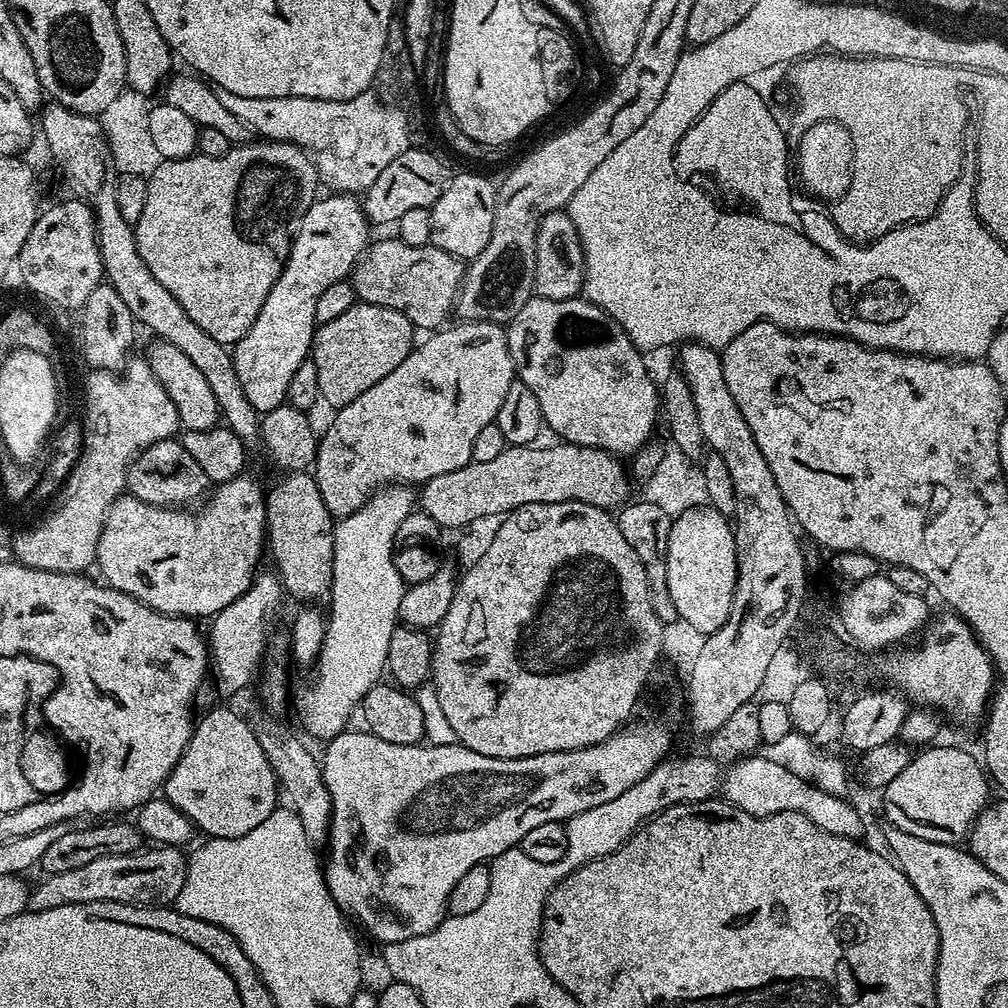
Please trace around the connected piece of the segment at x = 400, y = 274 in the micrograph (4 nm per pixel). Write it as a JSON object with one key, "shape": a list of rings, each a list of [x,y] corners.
{"shape":[[[399,238],[391,239],[369,243],[353,268],[350,279],[357,301],[398,310],[398,314],[406,314],[413,329],[439,329],[447,321],[444,319],[453,315],[456,295],[464,281],[465,261],[446,254],[446,250],[438,250],[431,242],[406,246]]]}

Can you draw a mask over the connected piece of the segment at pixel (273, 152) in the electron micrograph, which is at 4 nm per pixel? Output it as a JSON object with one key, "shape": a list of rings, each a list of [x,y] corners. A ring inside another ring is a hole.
{"shape":[[[260,138],[260,139],[257,139],[257,140],[256,140],[256,142],[257,142],[257,144],[252,144],[252,143],[253,143],[253,142],[245,142],[245,143],[242,143],[242,144],[238,144],[238,145],[235,145],[235,146],[232,146],[232,147],[229,147],[229,150],[228,150],[228,152],[227,152],[227,153],[226,153],[226,154],[222,154],[222,158],[206,158],[206,157],[205,157],[205,156],[201,156],[201,155],[199,155],[199,154],[193,154],[193,155],[191,155],[191,156],[187,156],[187,157],[186,157],[186,158],[182,158],[182,159],[181,159],[181,160],[161,160],[161,162],[160,162],[160,165],[158,165],[158,167],[157,167],[157,169],[156,169],[156,170],[154,170],[154,171],[153,171],[153,172],[152,172],[152,175],[151,175],[151,176],[149,176],[149,177],[147,177],[147,181],[148,181],[148,189],[147,189],[147,190],[146,190],[146,206],[145,206],[145,207],[144,207],[144,208],[143,208],[143,210],[142,210],[142,218],[138,218],[138,222],[137,222],[137,223],[136,223],[136,224],[135,224],[135,225],[134,225],[134,231],[135,231],[135,233],[136,233],[136,245],[137,245],[137,246],[138,246],[138,254],[142,254],[142,262],[146,262],[146,266],[150,266],[150,274],[154,274],[154,278],[158,278],[158,282],[162,282],[162,286],[166,286],[166,290],[170,290],[170,294],[174,294],[174,298],[178,298],[178,306],[182,306],[182,310],[186,310],[186,314],[190,314],[190,318],[194,318],[194,322],[196,322],[196,323],[197,323],[197,324],[198,324],[198,326],[200,326],[200,327],[201,327],[201,328],[202,328],[202,330],[204,330],[204,331],[205,331],[205,332],[206,332],[206,334],[210,334],[210,338],[214,338],[214,342],[218,342],[218,343],[219,343],[219,344],[222,344],[222,345],[225,345],[225,346],[235,346],[235,344],[237,344],[237,343],[238,343],[238,341],[240,341],[240,340],[241,340],[241,338],[243,338],[243,337],[244,337],[244,335],[245,335],[245,334],[246,334],[246,333],[247,333],[247,332],[248,332],[248,331],[249,331],[249,330],[250,330],[250,326],[254,326],[254,318],[258,318],[258,310],[262,310],[262,302],[266,302],[266,294],[270,294],[270,290],[271,290],[271,289],[272,289],[272,287],[273,287],[273,286],[274,286],[274,282],[278,282],[278,278],[279,278],[279,277],[280,277],[280,270],[281,270],[281,267],[282,267],[282,256],[281,256],[281,253],[284,253],[284,254],[286,254],[286,253],[287,253],[287,252],[288,252],[288,251],[289,251],[289,250],[291,250],[291,249],[292,249],[292,238],[293,238],[293,235],[294,235],[294,232],[293,232],[293,229],[292,229],[292,228],[291,228],[291,227],[290,227],[290,228],[289,228],[289,229],[288,229],[288,224],[292,224],[292,225],[295,225],[295,224],[296,224],[296,223],[297,223],[297,221],[299,221],[299,219],[300,219],[300,217],[302,217],[302,216],[304,216],[304,215],[305,215],[305,214],[306,214],[306,210],[307,210],[307,209],[308,209],[308,208],[309,208],[309,207],[310,207],[310,205],[311,205],[311,204],[312,204],[312,202],[313,202],[313,200],[315,200],[315,199],[317,199],[317,196],[318,196],[318,191],[317,191],[317,192],[316,192],[316,186],[317,186],[317,187],[318,187],[318,179],[317,179],[317,175],[316,175],[316,168],[315,168],[315,166],[314,166],[314,164],[313,164],[313,163],[312,163],[312,157],[311,157],[311,156],[310,156],[310,155],[309,155],[309,154],[308,154],[308,153],[307,153],[307,152],[305,152],[305,151],[304,151],[304,149],[302,149],[302,148],[299,148],[299,146],[298,146],[298,145],[294,145],[294,144],[289,144],[289,143],[284,143],[284,142],[282,142],[282,141],[274,141],[274,140],[267,140],[267,139],[263,139],[263,138]],[[248,228],[277,228],[277,230],[278,230],[278,231],[280,231],[280,248],[281,248],[281,253],[280,253],[280,256],[279,256],[279,254],[278,254],[278,253],[276,253],[276,248],[275,248],[275,246],[274,246],[274,245],[272,245],[272,244],[267,244],[267,242],[266,242],[266,241],[264,241],[264,240],[259,240],[259,238],[258,238],[258,237],[256,237],[256,236],[255,236],[255,234],[254,234],[254,233],[252,233],[252,232],[251,232],[251,230],[250,230],[250,229],[248,229]]]}

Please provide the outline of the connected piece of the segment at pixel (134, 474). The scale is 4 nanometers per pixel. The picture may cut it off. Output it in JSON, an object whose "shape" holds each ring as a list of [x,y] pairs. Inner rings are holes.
{"shape":[[[173,438],[154,442],[132,461],[132,465],[128,467],[126,488],[131,495],[147,504],[159,508],[178,508],[195,505],[209,491],[210,481],[206,474],[202,474],[198,462],[194,462],[194,457],[190,455],[190,450],[186,450],[184,443]]]}

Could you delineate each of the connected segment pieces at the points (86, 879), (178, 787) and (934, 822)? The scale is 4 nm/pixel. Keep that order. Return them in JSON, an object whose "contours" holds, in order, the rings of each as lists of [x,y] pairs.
{"contours":[[[[148,846],[139,852],[118,854],[117,856],[99,856],[94,862],[86,862],[86,866],[78,866],[75,870],[66,870],[63,874],[45,875],[44,881],[37,888],[33,887],[28,894],[29,912],[54,910],[54,906],[67,904],[85,904],[86,902],[118,902],[133,906],[172,906],[182,890],[182,882],[186,882],[188,861],[185,853],[178,848]]],[[[216,708],[201,720],[199,717],[182,758],[162,785],[163,799],[178,806],[178,810],[190,818],[193,826],[199,831],[201,828],[205,832],[203,835],[208,838],[242,838],[242,834],[250,834],[254,826],[262,826],[262,822],[266,822],[266,818],[276,811],[276,794],[278,783],[275,772],[262,752],[249,721],[228,708]]],[[[928,746],[917,751],[912,757],[910,766],[894,778],[882,790],[884,796],[884,812],[887,823],[894,825],[898,830],[906,834],[914,834],[914,838],[926,838],[930,842],[942,842],[943,844],[959,845],[967,841],[977,816],[988,807],[990,797],[990,780],[982,767],[981,761],[976,760],[964,748],[936,748]]]]}

